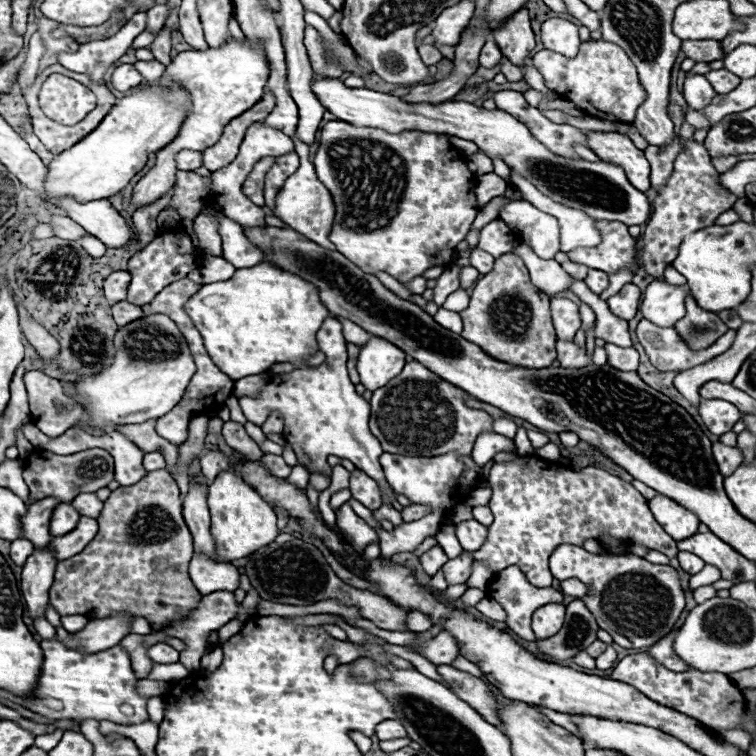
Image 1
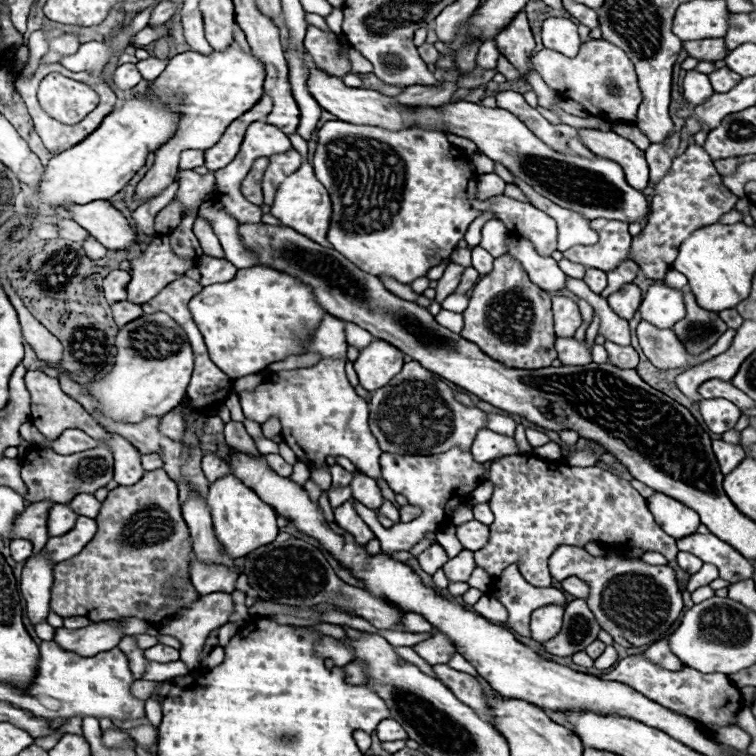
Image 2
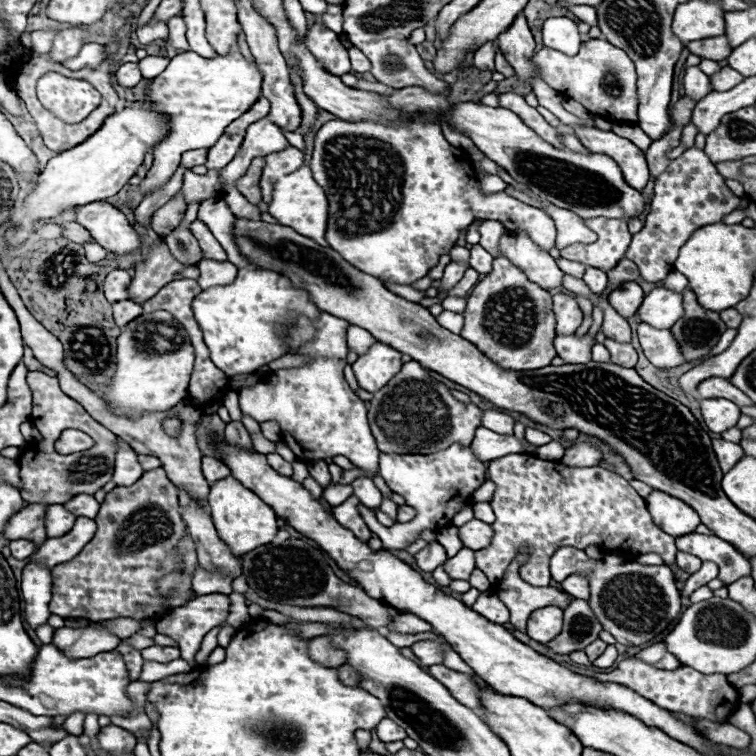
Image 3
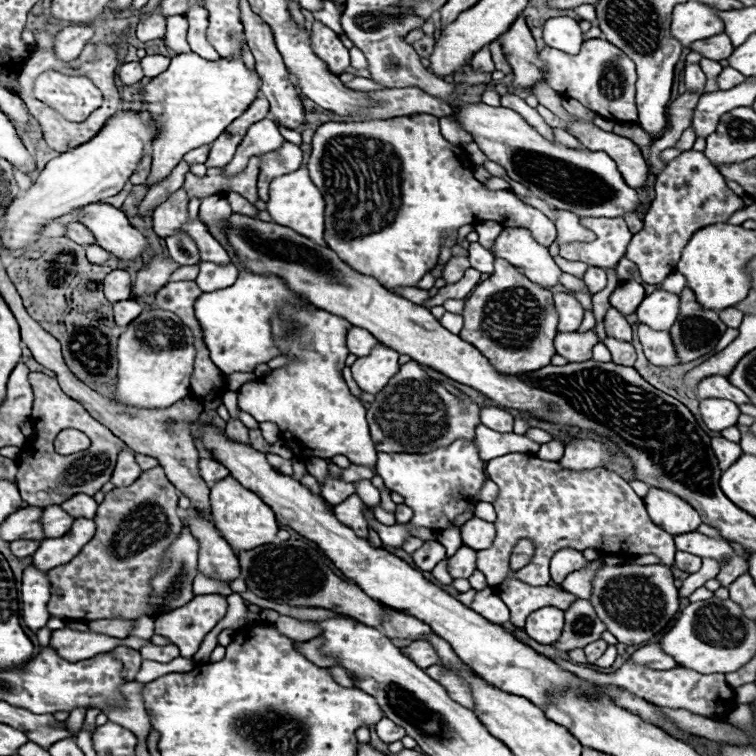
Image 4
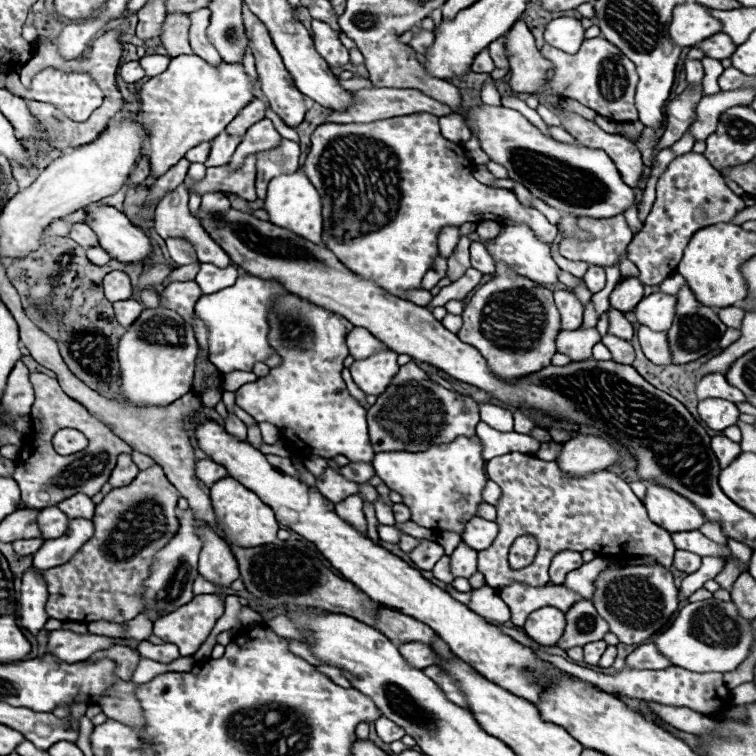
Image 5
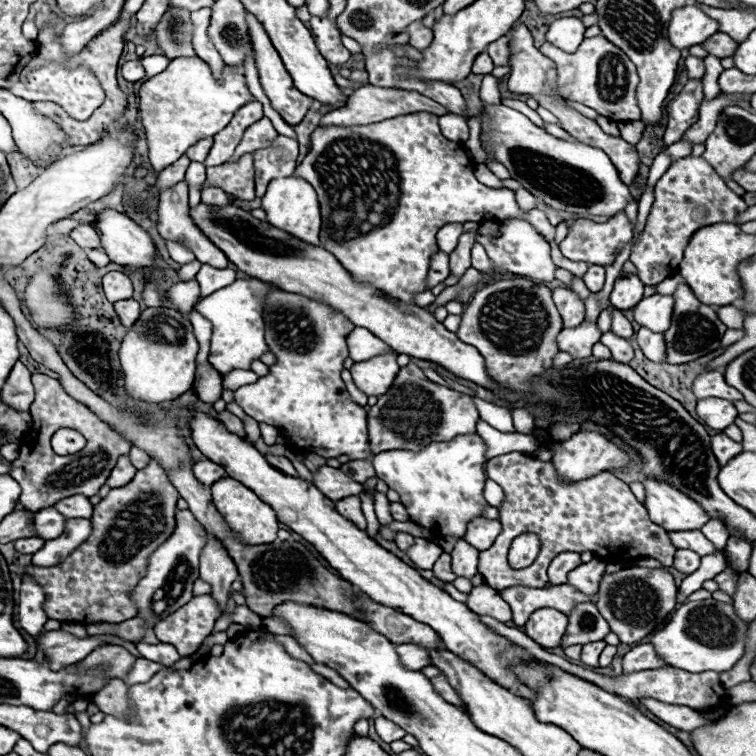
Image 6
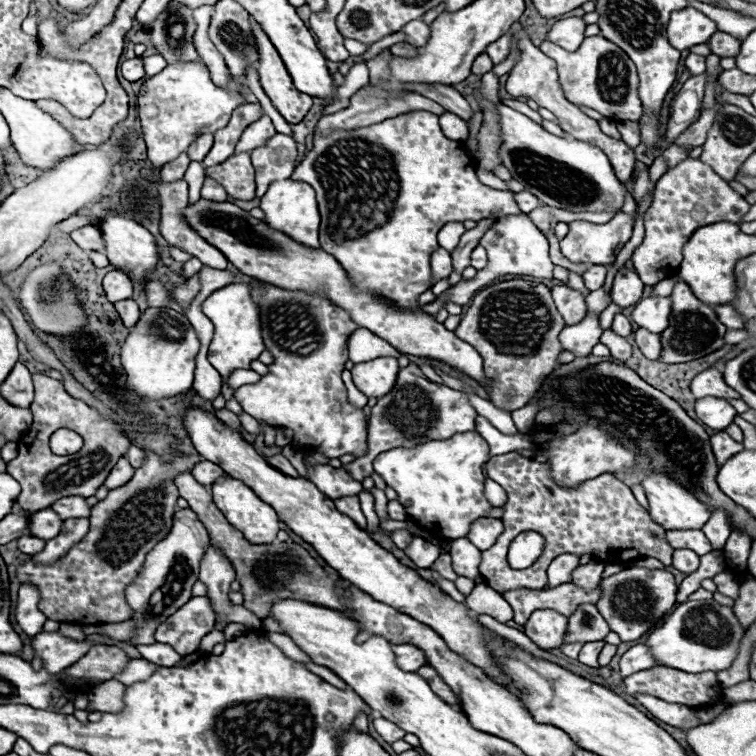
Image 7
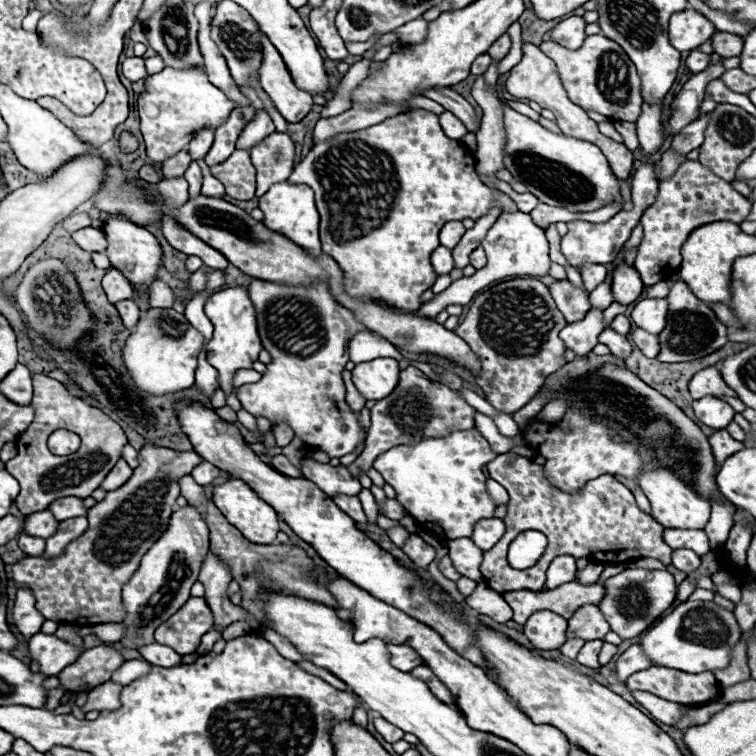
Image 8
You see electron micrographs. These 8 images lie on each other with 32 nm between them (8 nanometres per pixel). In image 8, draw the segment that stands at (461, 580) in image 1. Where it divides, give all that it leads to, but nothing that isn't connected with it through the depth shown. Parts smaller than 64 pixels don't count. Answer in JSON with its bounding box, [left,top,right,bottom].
[448,538,482,582]

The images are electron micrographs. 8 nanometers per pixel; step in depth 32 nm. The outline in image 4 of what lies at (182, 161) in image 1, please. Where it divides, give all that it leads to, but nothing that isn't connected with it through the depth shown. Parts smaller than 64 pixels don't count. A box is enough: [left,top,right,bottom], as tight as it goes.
[182,146,210,166]

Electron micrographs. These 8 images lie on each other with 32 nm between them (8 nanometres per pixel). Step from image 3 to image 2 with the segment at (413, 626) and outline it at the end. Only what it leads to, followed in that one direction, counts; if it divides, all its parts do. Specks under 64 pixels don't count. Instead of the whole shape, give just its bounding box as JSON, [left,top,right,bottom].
[400,612,432,632]

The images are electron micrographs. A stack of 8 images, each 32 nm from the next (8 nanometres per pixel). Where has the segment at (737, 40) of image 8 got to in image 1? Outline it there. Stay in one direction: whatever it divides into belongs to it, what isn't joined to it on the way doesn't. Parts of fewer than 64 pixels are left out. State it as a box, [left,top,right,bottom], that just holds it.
[682,40,724,62]

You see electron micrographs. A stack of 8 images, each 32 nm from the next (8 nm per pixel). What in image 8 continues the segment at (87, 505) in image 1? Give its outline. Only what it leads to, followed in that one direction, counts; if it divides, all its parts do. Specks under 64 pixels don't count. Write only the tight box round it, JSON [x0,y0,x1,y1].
[48,498,88,520]

